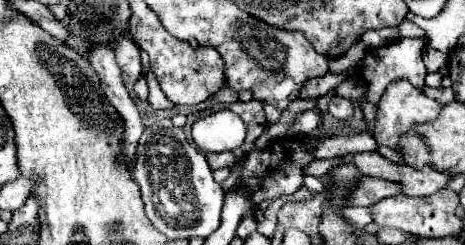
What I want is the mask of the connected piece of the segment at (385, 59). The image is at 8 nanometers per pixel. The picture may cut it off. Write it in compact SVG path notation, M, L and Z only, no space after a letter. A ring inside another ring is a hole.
M396 39L384 47L376 47L376 49L368 49L368 53L364 55L364 59L360 61L360 75L366 79L368 91L366 91L366 99L376 103L376 99L380 99L380 95L384 93L384 87L396 79L408 79L412 85L416 87L424 87L424 77L426 77L426 67L422 61L422 53L424 53L426 41L424 39Z

